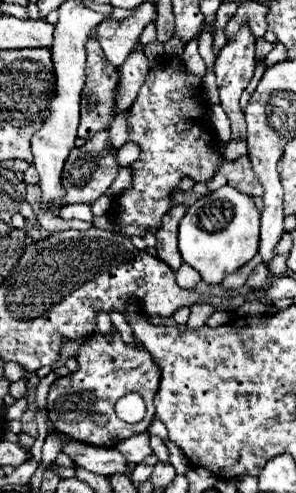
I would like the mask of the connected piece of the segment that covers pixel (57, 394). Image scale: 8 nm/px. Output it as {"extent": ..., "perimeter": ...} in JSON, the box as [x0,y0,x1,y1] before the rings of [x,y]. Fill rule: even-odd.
{"extent":[48,333,160,447],"perimeter":[[[96,333],[80,349],[78,357],[80,357],[80,369],[76,373],[70,373],[68,377],[56,379],[50,387],[48,419],[52,421],[52,425],[60,433],[94,447],[116,447],[118,445],[116,441],[124,441],[134,433],[146,431],[154,419],[154,395],[158,391],[158,381],[160,381],[160,373],[156,363],[152,363],[152,355],[148,355],[146,349],[124,345],[118,333],[112,335],[112,341]],[[126,393],[138,393],[146,401],[148,411],[140,423],[134,425],[124,423],[114,413],[116,401]],[[98,413],[110,417],[110,423],[106,427],[94,425],[92,417]]]}

